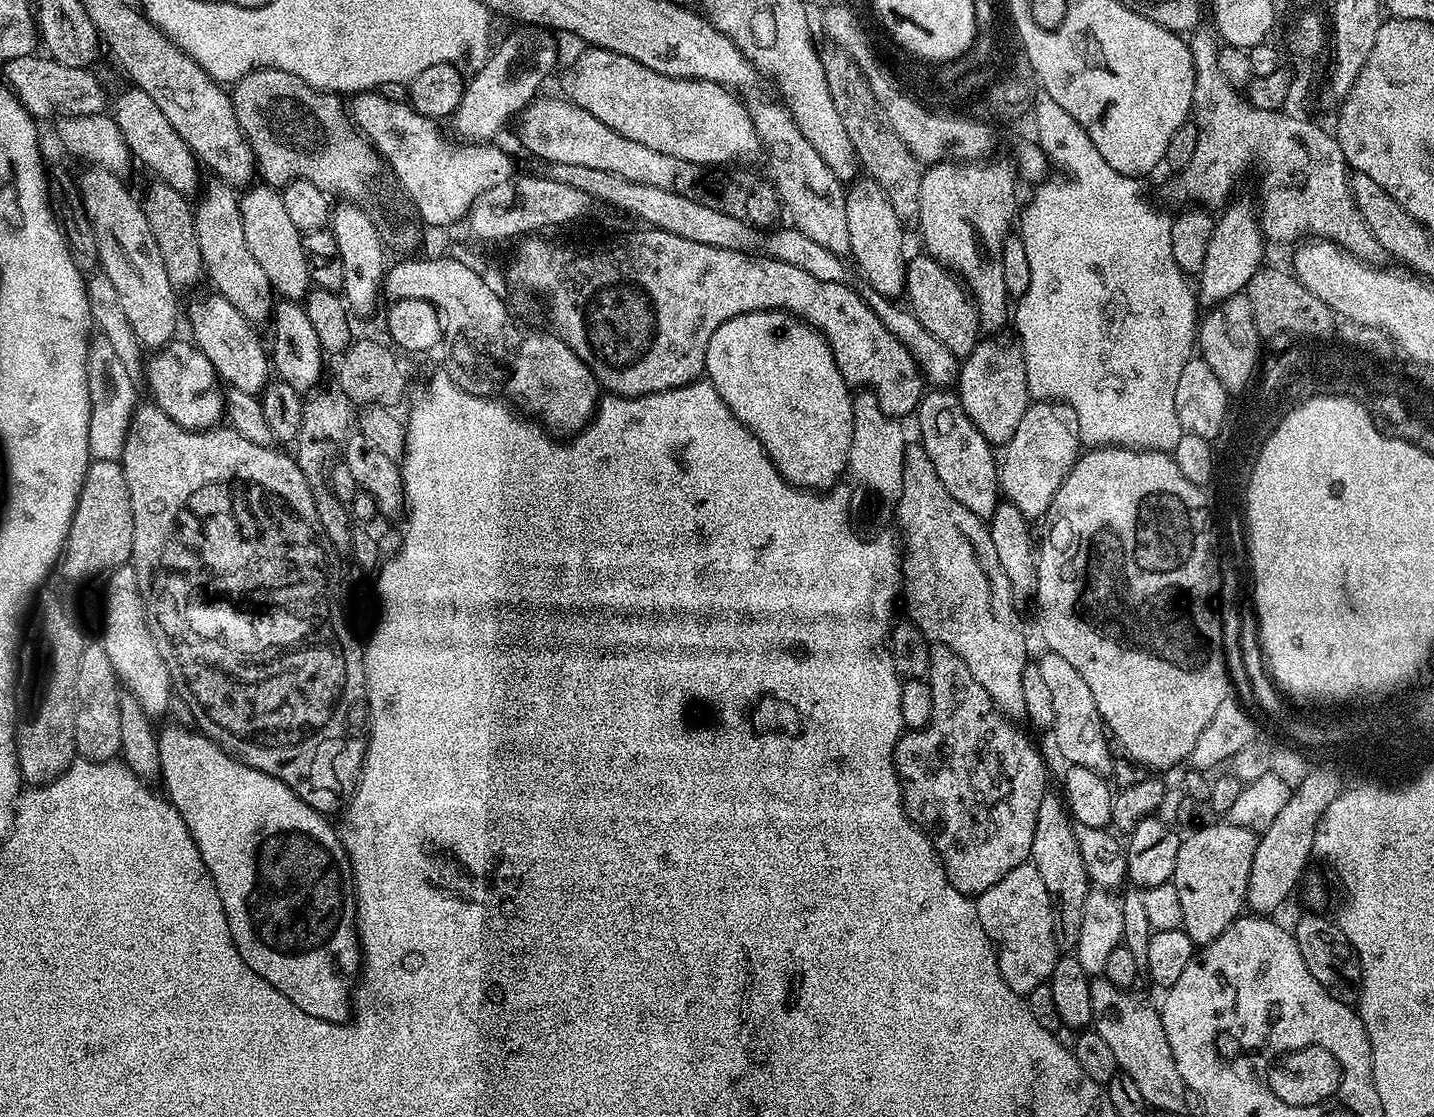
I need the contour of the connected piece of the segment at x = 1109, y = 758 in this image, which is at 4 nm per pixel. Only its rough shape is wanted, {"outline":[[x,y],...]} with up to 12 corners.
{"outline":[[1062,654],[1038,663],[1054,702],[1056,748],[1107,773],[1114,756],[1094,694]]}

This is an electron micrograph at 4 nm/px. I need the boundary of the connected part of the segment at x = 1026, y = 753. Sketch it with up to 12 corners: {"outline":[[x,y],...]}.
{"outline":[[931,645],[904,809],[977,897],[1031,857],[1044,760]]}

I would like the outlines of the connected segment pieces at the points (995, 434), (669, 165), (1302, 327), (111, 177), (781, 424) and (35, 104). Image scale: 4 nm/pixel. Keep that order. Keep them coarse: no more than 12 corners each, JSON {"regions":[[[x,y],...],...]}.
{"regions":[[[984,338],[959,365],[962,410],[1007,446],[1030,397],[1019,343]],[[560,96],[522,110],[545,163],[685,195],[701,167],[616,134]],[[1262,266],[1246,295],[1261,337],[1332,336],[1333,311],[1291,271]],[[113,173],[78,176],[99,265],[141,345],[177,335],[178,292],[143,203]],[[791,312],[724,320],[706,379],[796,488],[845,475],[853,393]],[[5,60],[3,83],[33,118],[105,111],[91,67]]]}

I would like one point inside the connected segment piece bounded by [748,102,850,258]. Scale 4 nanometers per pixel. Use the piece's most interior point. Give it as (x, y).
(813, 196)

